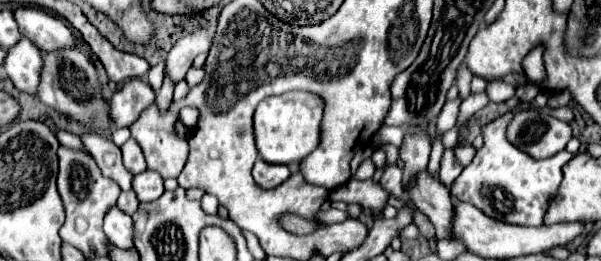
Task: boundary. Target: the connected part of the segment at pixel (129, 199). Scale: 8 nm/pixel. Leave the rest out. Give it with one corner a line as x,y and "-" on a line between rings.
130,190
130,192
122,192
120,198
118,198
118,204
116,204
122,212
126,214
134,214
136,208
138,208
138,200
136,200
136,194

